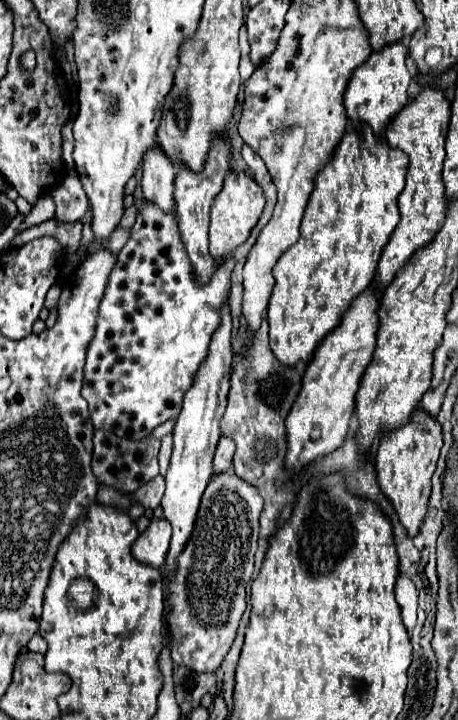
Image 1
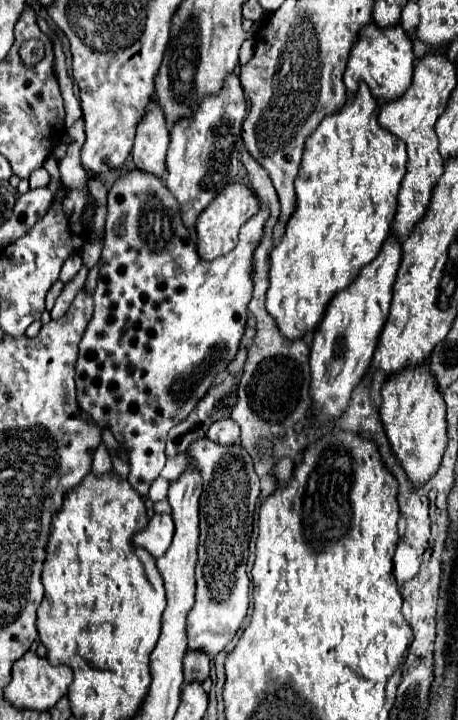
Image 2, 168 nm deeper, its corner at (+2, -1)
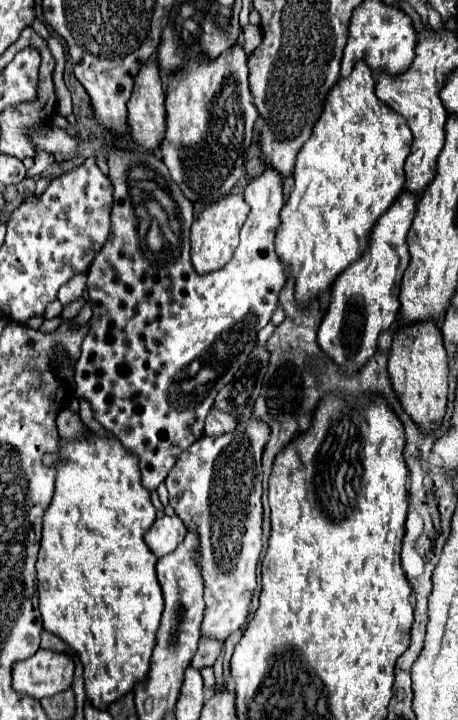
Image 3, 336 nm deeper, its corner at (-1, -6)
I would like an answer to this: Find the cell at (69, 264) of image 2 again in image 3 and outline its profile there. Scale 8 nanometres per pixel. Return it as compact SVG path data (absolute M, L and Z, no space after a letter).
M76 275L76 277L70 279L64 287L60 287L60 291L58 291L58 301L66 307L66 305L70 305L72 301L82 299L84 287L86 287L86 275Z

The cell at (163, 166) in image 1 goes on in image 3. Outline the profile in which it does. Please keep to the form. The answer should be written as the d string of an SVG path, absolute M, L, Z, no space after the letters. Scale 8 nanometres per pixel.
M150 57L148 63L138 71L134 79L132 97L128 101L128 125L132 129L132 139L136 145L156 151L160 145L160 137L164 137L164 125L166 123L166 107L164 107L164 81L160 77L160 69L156 63L156 57Z

